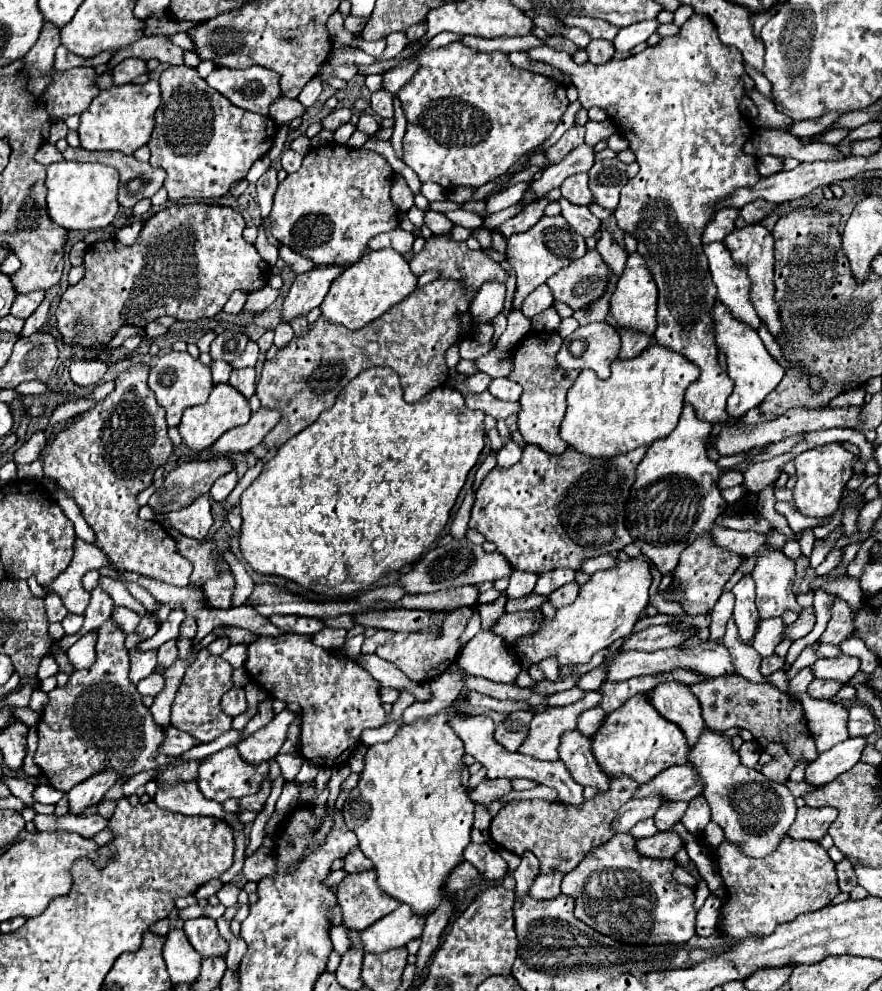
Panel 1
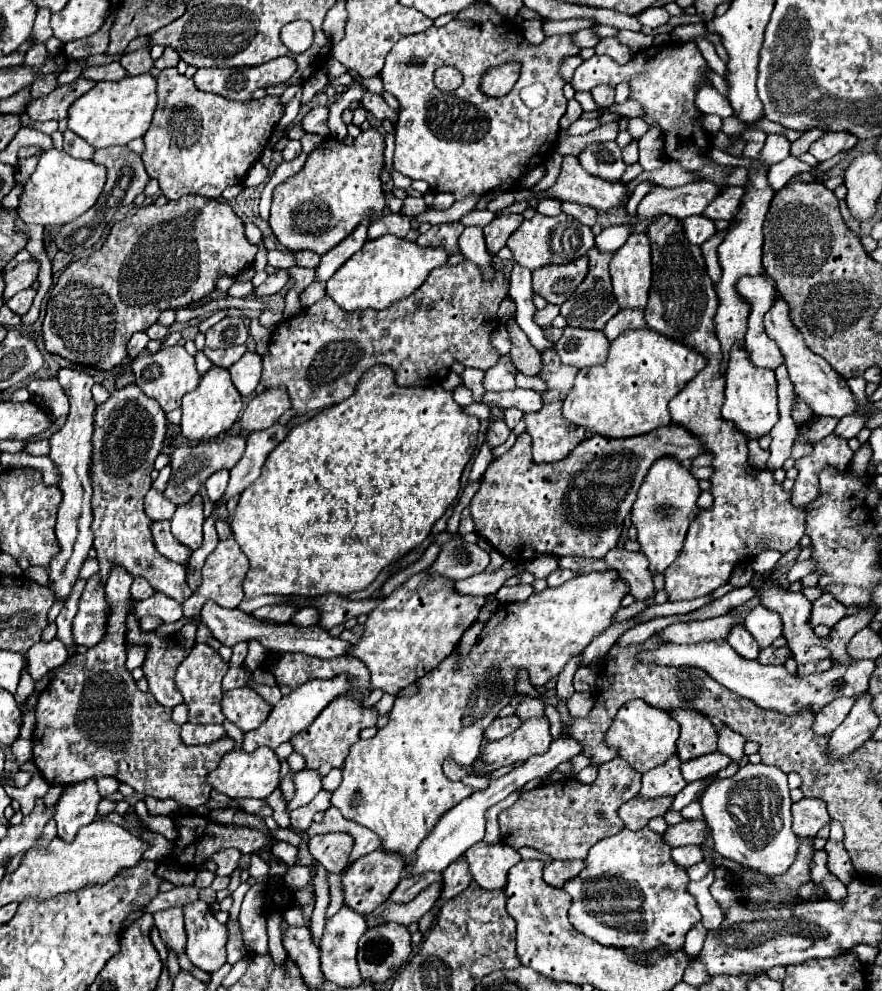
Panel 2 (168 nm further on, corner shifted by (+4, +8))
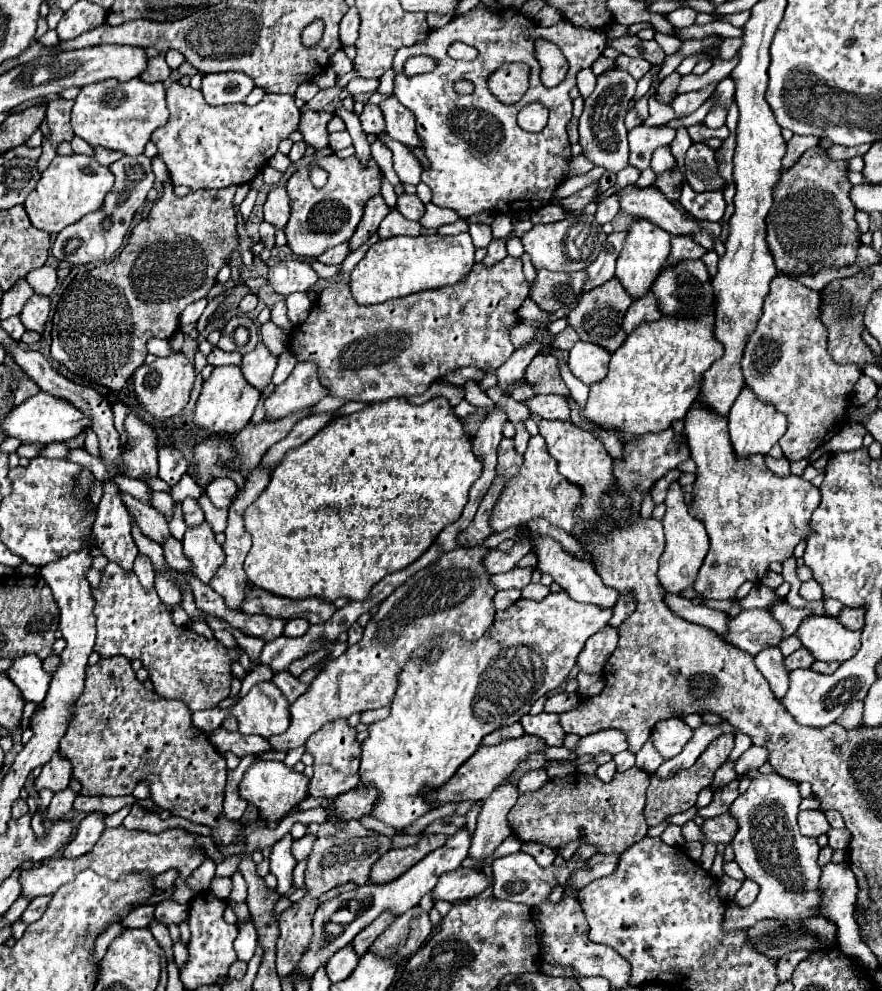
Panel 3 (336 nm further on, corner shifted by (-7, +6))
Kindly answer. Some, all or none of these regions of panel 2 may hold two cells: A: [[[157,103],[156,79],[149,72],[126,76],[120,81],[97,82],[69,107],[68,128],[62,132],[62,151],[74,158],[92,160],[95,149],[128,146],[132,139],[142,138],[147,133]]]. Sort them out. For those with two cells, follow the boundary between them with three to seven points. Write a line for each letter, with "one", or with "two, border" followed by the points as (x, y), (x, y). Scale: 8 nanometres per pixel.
A: two, border (67, 128), (78, 134), (94, 149)

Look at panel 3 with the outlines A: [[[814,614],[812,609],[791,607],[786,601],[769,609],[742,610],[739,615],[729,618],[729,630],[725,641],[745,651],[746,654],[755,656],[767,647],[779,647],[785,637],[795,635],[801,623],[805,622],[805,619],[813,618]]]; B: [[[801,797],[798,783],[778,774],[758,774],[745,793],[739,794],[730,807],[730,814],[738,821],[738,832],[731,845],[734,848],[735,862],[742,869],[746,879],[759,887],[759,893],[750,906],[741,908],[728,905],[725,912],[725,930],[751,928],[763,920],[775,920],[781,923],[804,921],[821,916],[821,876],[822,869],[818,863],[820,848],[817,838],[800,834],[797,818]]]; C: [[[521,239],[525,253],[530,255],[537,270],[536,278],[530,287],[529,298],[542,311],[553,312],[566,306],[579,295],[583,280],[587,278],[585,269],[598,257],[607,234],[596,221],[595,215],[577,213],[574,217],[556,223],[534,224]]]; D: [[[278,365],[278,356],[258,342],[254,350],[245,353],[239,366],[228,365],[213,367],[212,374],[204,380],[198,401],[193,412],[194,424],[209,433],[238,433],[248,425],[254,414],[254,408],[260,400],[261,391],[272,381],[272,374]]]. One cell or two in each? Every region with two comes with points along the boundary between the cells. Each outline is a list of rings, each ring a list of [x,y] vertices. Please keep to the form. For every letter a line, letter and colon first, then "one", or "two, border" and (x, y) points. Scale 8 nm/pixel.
A: two, border (769, 609), (769, 612), (784, 629), (783, 634), (785, 636)
B: one
C: two, border (537, 270), (546, 268), (552, 271), (564, 272), (584, 271)
D: two, border (239, 365), (243, 376), (260, 392)

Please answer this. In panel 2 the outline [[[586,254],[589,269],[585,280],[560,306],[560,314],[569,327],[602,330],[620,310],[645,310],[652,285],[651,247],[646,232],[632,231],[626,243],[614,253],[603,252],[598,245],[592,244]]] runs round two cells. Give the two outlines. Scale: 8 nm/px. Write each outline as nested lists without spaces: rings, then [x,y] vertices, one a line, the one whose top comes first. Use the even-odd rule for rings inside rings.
[[[632,231],[629,234],[626,243],[620,249],[614,251],[609,264],[609,272],[611,274],[613,295],[616,303],[619,304],[620,310],[645,310],[652,285],[651,247],[646,232],[636,233]]]
[[[592,244],[591,249],[587,251],[589,257],[589,269],[585,280],[577,286],[577,290],[572,293],[560,306],[560,314],[565,317],[569,327],[578,327],[583,329],[602,330],[609,319],[620,311],[619,304],[616,303],[612,290],[611,274],[609,264],[614,253],[603,252],[598,245]]]

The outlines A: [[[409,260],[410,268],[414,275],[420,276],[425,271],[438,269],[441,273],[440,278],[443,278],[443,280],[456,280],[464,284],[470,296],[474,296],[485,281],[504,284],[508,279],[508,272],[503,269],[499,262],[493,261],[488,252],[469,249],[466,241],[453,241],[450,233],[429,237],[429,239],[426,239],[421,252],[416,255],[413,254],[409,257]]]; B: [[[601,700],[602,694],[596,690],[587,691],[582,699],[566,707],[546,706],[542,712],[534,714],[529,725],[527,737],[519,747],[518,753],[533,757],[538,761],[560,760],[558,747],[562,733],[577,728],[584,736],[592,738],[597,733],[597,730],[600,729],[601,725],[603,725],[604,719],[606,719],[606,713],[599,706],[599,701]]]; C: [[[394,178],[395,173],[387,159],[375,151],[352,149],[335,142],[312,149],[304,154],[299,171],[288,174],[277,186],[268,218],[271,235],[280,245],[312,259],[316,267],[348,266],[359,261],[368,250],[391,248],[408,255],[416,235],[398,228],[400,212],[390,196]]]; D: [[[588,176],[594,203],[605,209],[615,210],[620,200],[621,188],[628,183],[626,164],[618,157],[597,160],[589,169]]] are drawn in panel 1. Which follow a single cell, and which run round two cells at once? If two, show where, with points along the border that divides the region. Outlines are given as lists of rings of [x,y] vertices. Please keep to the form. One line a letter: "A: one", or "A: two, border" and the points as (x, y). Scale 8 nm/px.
A: one
B: two, border (598, 706), (587, 708), (577, 718), (577, 727)
C: two, border (397, 228), (392, 228), (389, 231), (375, 235), (367, 243), (368, 249)
D: one

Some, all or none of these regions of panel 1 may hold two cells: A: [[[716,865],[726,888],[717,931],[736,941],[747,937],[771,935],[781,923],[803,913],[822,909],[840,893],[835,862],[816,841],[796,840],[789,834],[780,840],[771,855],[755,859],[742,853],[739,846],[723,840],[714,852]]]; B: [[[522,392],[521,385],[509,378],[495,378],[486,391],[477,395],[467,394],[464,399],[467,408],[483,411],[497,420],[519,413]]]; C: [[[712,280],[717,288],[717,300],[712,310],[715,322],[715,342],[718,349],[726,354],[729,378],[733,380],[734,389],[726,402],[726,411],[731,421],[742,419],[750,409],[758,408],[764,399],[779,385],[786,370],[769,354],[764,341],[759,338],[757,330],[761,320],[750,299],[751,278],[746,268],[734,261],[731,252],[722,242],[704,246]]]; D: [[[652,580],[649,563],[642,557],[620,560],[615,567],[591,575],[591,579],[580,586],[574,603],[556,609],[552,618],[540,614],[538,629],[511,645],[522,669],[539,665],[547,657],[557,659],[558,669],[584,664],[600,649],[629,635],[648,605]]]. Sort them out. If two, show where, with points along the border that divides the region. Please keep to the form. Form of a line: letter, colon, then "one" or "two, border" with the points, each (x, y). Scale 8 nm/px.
A: one
B: two, border (486, 391), (488, 390), (501, 400), (519, 402)
C: two, border (716, 302), (720, 302), (738, 320), (756, 330)
D: one

